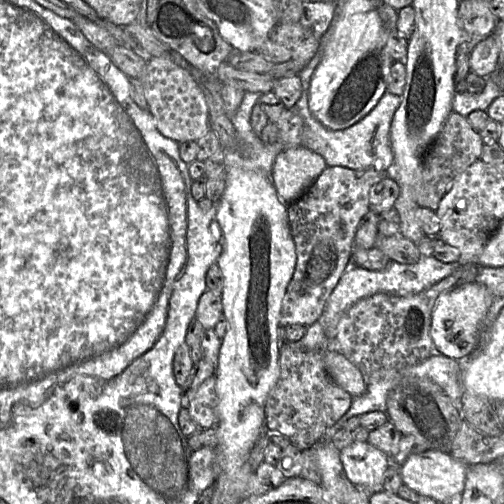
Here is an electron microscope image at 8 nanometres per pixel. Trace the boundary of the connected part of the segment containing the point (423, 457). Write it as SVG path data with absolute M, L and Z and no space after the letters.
M427 450L420 454L410 455L399 466L399 472L403 484L417 494L431 497L438 503L454 503L464 490L468 467L469 465L454 459L450 454Z

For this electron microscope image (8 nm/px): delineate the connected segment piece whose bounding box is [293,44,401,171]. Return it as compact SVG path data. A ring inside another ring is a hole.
M321 44L317 54L298 74L301 80L302 93L293 108L304 121L302 145L323 156L327 166L342 166L356 170L373 168L378 171L388 171L393 164L390 127L394 113L401 103L401 96L387 91L371 112L357 123L342 130L330 130L312 115L308 106L310 81L320 61Z

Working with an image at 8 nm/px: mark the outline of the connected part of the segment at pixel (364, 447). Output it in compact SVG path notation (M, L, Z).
M354 441L340 450L340 459L347 478L356 487L371 492L382 490L385 472L391 464L384 452L367 442Z

